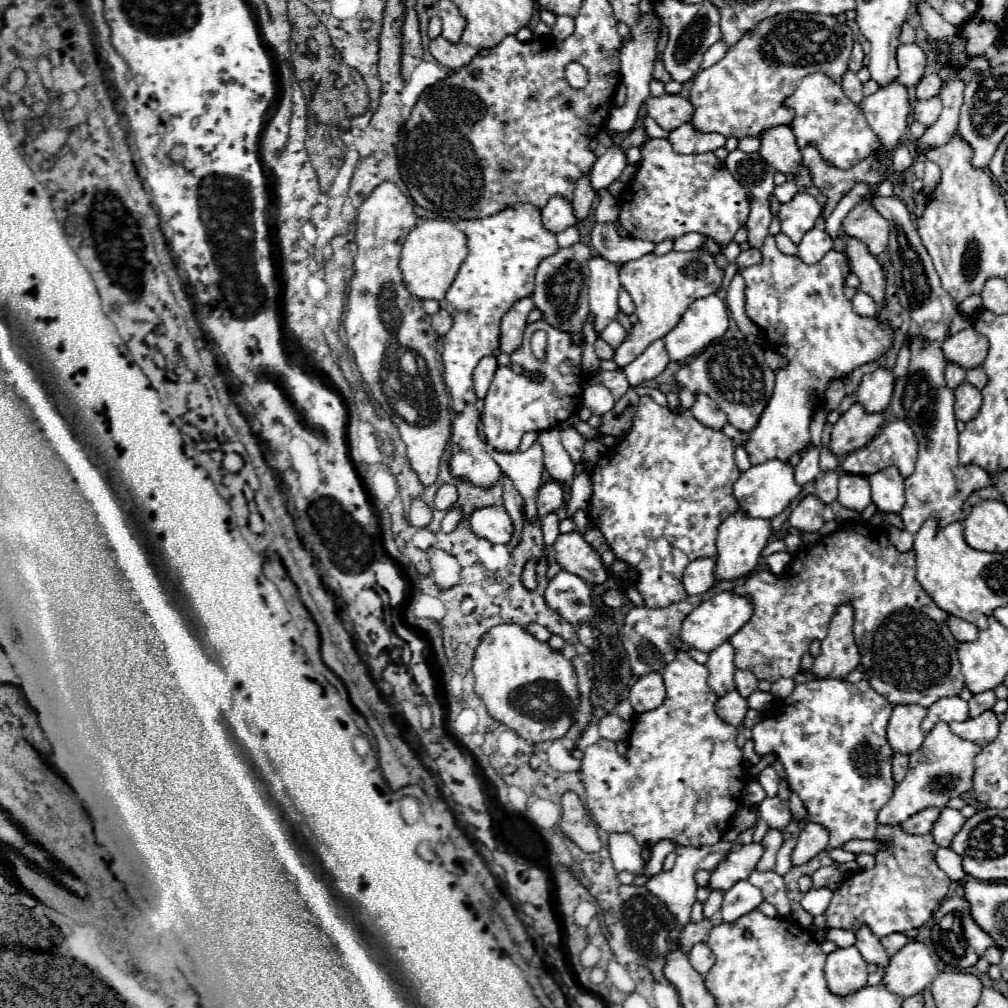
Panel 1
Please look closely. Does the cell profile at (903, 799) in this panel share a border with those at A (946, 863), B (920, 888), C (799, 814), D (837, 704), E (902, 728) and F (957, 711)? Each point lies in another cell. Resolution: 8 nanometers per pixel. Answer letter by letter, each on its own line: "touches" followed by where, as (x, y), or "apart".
A: apart
B: touches (890, 824)
C: apart
D: touches (884, 804)
E: touches (919, 745)
F: touches (938, 722)

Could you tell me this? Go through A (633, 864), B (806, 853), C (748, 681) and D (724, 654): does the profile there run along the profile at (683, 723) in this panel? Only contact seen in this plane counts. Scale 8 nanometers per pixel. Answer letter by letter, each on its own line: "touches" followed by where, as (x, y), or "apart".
A: touches (633, 836)
B: apart
C: apart
D: touches (707, 681)

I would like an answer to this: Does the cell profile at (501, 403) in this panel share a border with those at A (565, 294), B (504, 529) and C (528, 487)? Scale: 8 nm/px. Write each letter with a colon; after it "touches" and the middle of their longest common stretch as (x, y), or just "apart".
A: touches (563, 330)
B: apart
C: touches (503, 450)

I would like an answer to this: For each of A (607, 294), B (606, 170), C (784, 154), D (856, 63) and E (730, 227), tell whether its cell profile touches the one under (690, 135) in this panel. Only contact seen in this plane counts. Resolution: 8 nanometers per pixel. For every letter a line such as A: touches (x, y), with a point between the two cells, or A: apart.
A: apart
B: apart
C: apart
D: apart
E: touches (686, 153)

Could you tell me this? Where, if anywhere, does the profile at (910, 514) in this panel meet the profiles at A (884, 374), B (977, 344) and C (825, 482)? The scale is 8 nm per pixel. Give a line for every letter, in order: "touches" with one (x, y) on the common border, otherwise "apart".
A: touches (892, 394)
B: touches (943, 353)
C: apart

